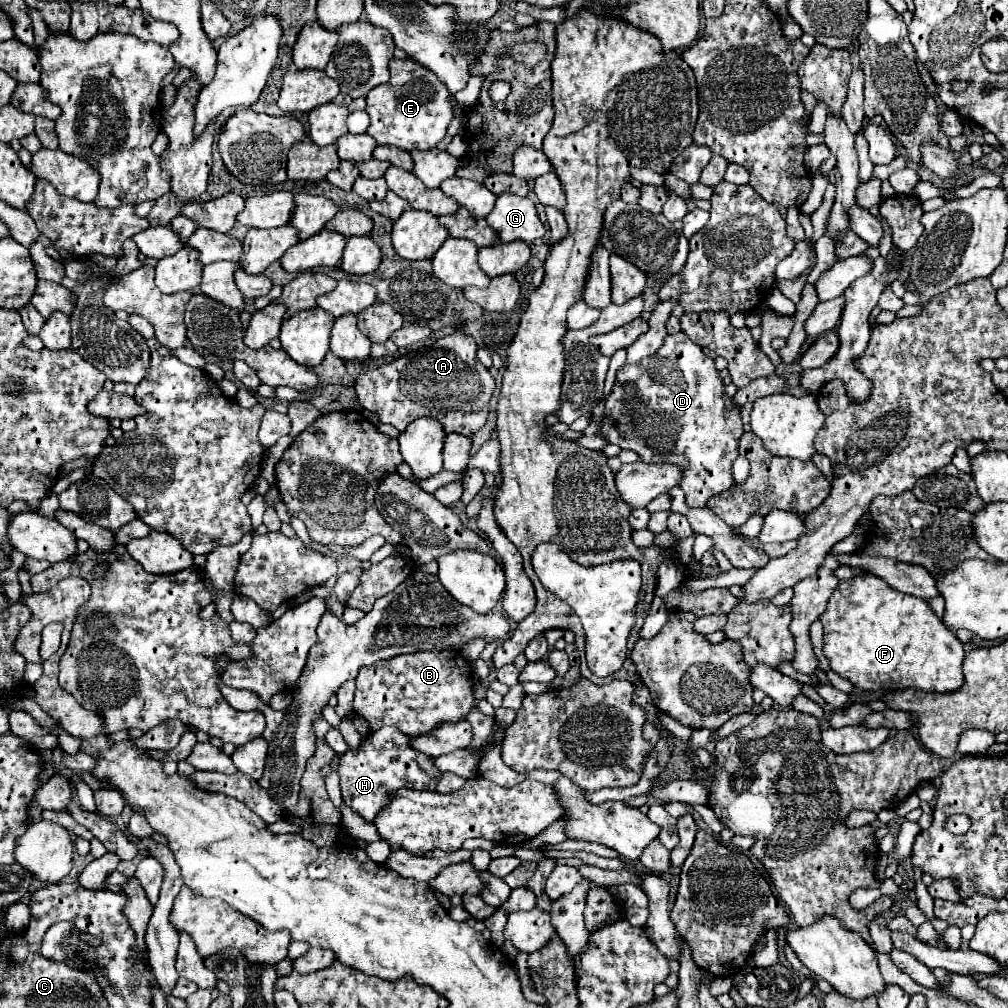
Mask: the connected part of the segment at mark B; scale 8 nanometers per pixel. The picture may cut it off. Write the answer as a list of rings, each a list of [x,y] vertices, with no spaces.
[[[428,651],[392,657],[374,663],[372,667],[362,667],[356,677],[354,713],[364,717],[372,731],[378,731],[386,725],[394,725],[408,735],[426,735],[442,723],[458,723],[460,719],[464,719],[464,715],[468,715],[472,705],[472,669],[470,663],[456,651]]]

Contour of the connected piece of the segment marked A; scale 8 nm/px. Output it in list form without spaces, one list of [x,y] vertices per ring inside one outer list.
[[[454,331],[424,349],[408,351],[392,363],[360,373],[354,389],[366,411],[376,413],[380,423],[394,425],[398,431],[404,431],[414,419],[430,417],[440,421],[446,433],[470,437],[486,423],[494,379],[476,357],[474,337]]]

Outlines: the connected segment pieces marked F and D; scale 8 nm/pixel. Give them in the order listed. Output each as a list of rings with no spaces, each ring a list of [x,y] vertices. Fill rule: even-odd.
[[[864,573],[850,581],[840,581],[826,611],[820,615],[820,621],[824,625],[824,655],[830,661],[830,667],[862,691],[896,691],[916,687],[922,691],[950,693],[960,689],[964,683],[964,647],[956,633],[948,631],[944,623],[940,623],[926,601],[904,595],[874,575]]]
[[[682,331],[667,335],[654,357],[654,363],[648,365],[654,365],[660,375],[648,375],[648,371],[642,367],[640,375],[626,375],[626,365],[616,371],[614,387],[604,401],[604,419],[598,435],[602,435],[608,443],[618,445],[620,449],[636,451],[642,463],[670,463],[680,467],[684,477],[678,487],[686,493],[686,503],[690,507],[704,507],[710,497],[728,491],[734,485],[732,463],[738,457],[736,443],[744,433],[740,407],[724,393],[724,383],[718,375],[714,359],[704,355],[700,345],[692,343]]]

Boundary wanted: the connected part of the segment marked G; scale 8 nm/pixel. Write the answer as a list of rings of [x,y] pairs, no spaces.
[[[502,193],[496,199],[496,207],[486,217],[488,225],[496,229],[502,243],[524,239],[532,243],[546,235],[546,227],[536,215],[536,207],[528,197]]]

